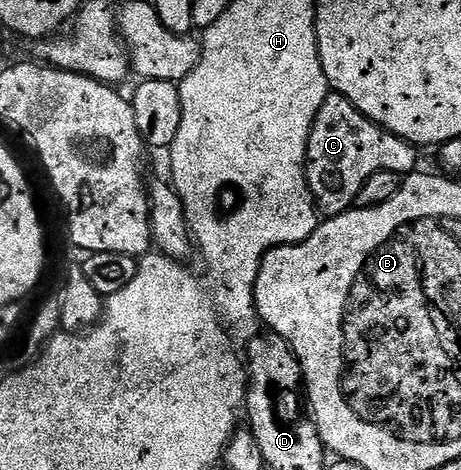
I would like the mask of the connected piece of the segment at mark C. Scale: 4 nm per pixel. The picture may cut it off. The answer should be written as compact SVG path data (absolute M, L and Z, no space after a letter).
M329 92L322 107L318 107L308 140L306 175L317 210L324 215L335 215L353 208L358 191L362 191L362 183L366 183L370 175L378 175L378 171L401 175L417 172L416 153L417 146L375 125L350 103L350 99L341 93Z

